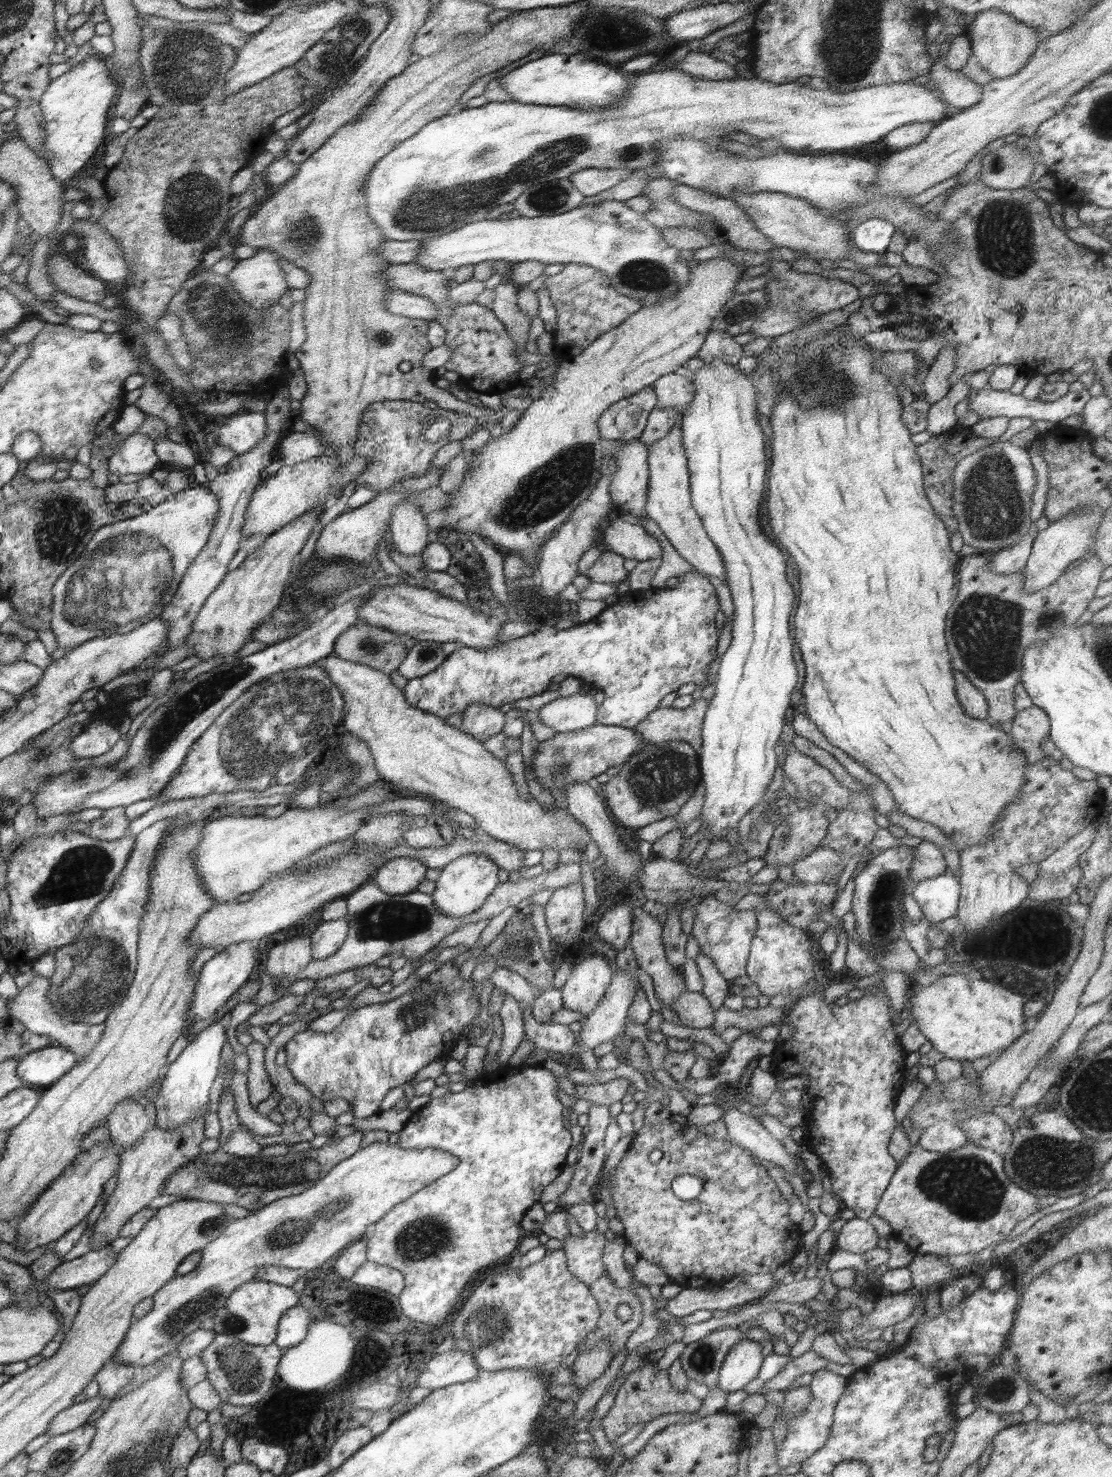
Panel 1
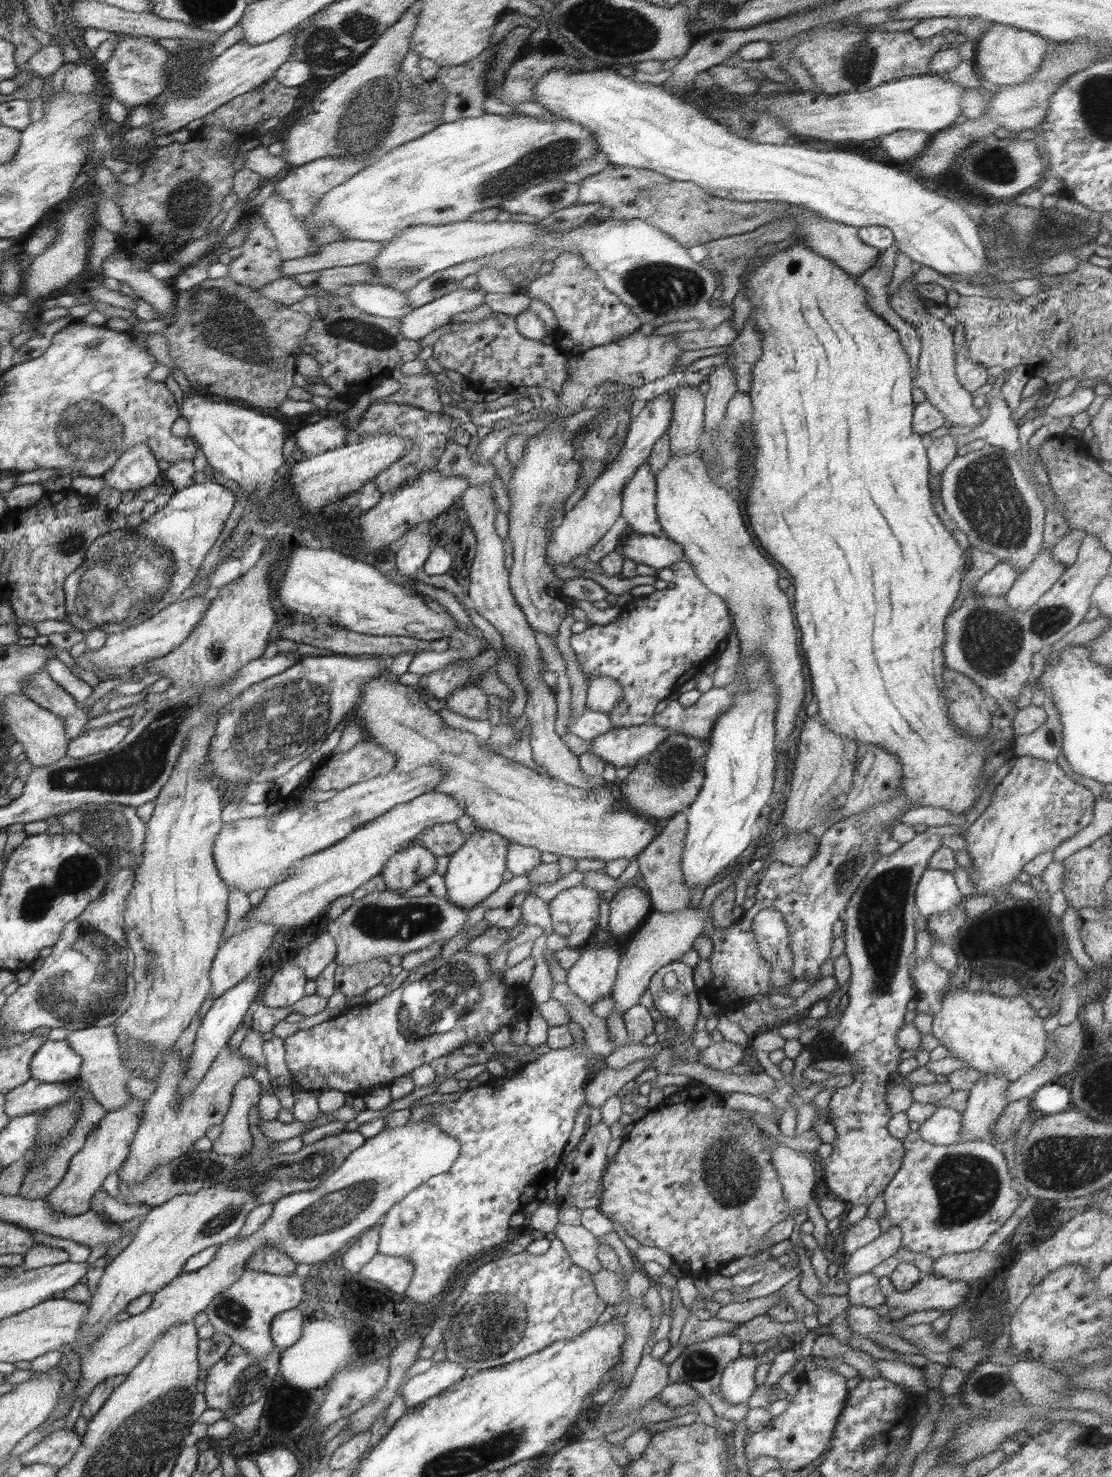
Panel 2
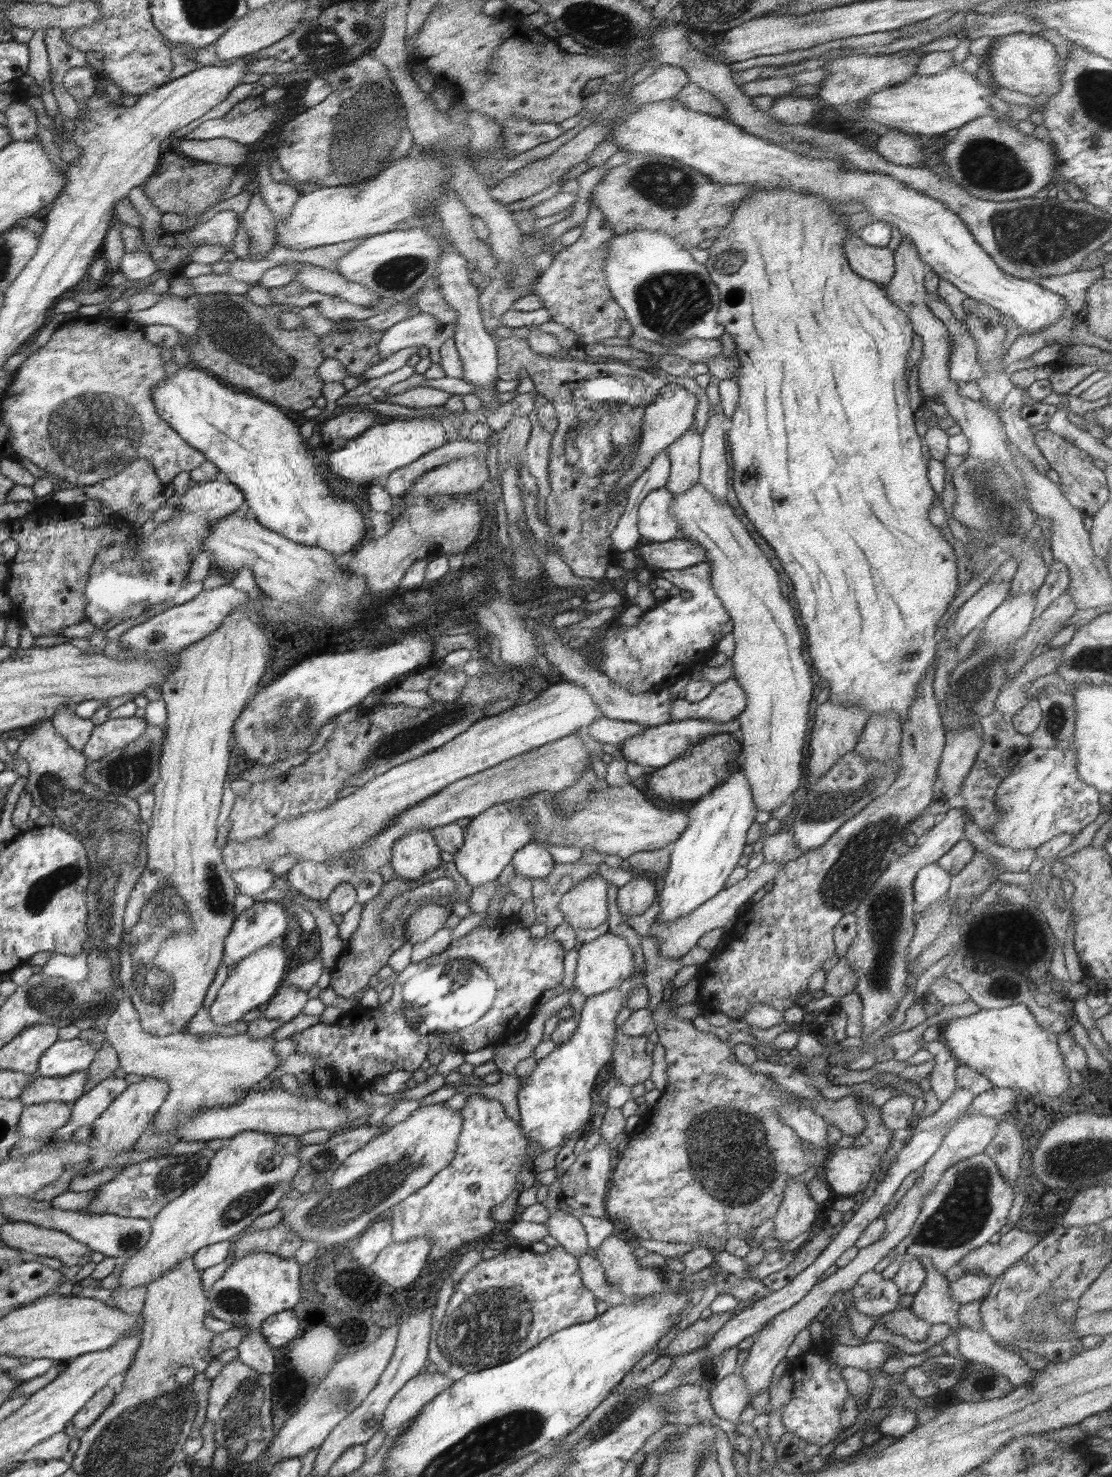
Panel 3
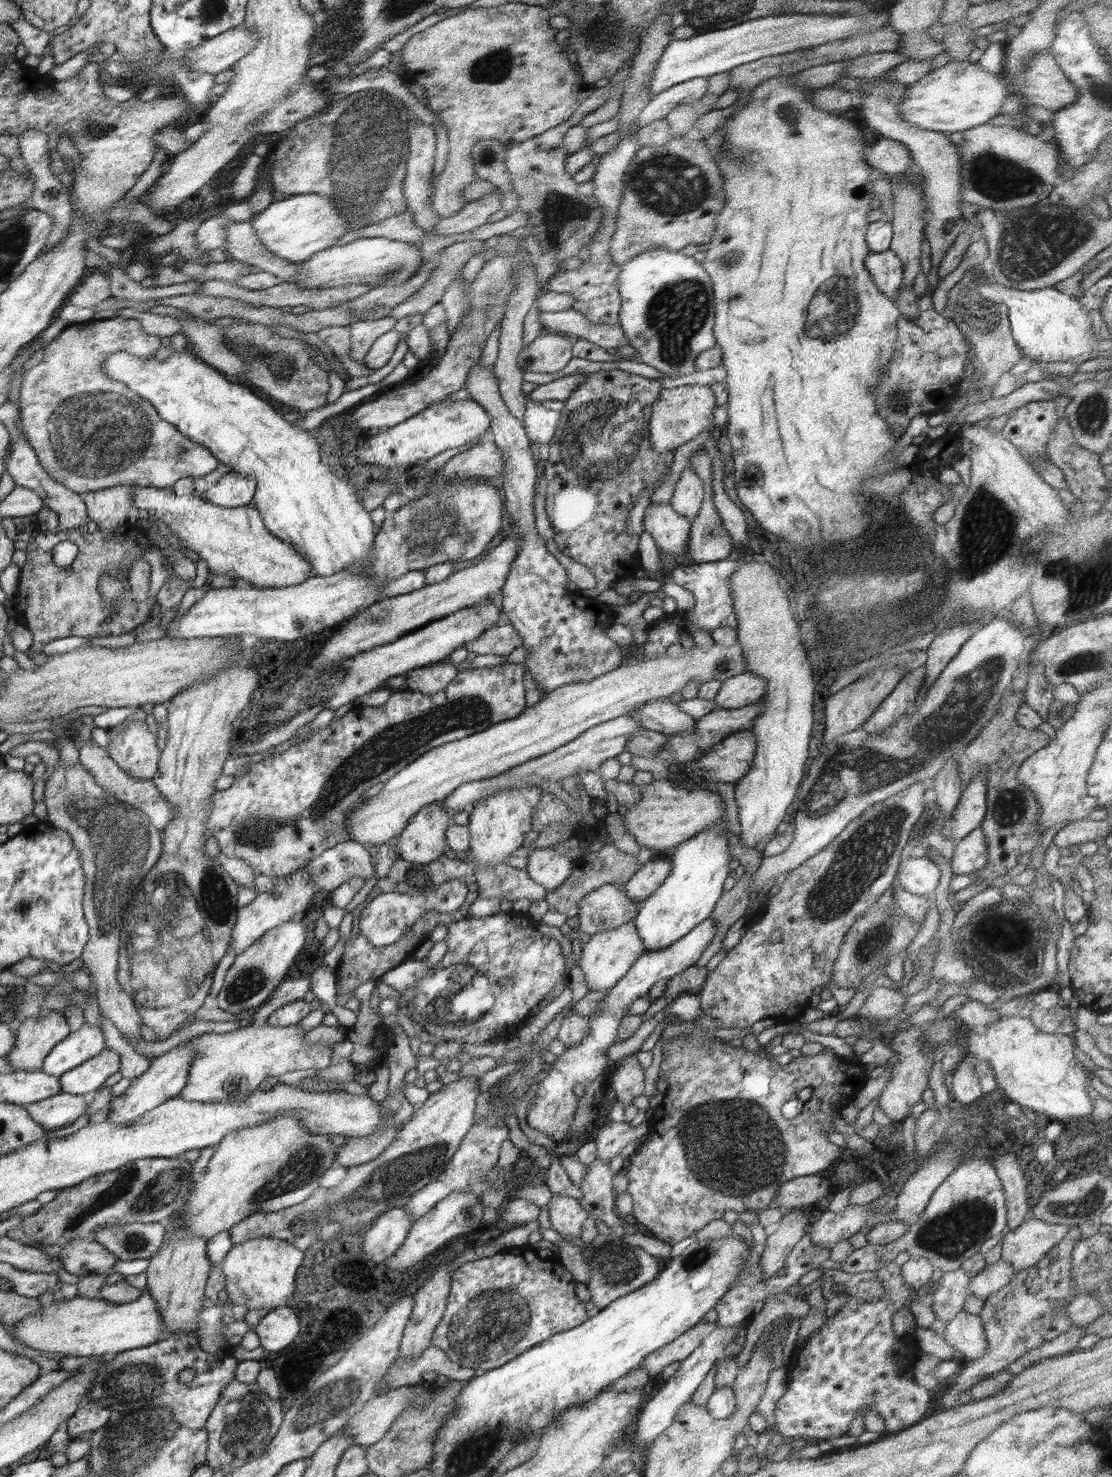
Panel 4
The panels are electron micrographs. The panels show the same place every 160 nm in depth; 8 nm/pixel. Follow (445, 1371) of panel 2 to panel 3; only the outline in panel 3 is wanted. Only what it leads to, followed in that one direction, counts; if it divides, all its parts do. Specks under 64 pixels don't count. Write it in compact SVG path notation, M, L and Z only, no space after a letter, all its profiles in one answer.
M420 1373L409 1380L388 1403L382 1419L381 1430L393 1432L410 1422L435 1396L453 1383L446 1373Z

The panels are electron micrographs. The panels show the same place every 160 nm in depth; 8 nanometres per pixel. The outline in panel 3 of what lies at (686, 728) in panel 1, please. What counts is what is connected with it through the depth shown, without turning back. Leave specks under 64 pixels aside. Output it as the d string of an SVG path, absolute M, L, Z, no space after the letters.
M732 677L715 686L708 698L700 702L674 699L671 704L671 718L674 721L686 719L730 722L746 708L746 693Z

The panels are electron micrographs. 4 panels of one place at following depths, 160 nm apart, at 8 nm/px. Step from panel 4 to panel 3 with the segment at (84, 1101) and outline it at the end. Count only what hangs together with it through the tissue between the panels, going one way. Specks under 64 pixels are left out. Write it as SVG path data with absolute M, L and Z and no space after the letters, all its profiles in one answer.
M55 1101L24 1107L18 1121L17 1134L22 1138L38 1138L55 1132L70 1120L72 1108L74 1103Z

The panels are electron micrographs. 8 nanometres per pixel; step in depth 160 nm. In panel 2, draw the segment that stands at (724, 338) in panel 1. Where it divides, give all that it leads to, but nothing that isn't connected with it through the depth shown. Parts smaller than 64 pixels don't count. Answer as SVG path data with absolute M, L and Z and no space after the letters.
M718 365L706 376L709 389L705 393L704 430L715 429L726 418L727 403L739 391L735 372L726 365Z

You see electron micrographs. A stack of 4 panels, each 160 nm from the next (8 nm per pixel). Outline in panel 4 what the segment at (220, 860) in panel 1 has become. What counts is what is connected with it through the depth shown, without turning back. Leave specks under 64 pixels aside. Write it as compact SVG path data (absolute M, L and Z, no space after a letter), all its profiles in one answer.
M739 641L732 646L715 642L708 649L697 647L694 643L691 648L684 648L684 652L676 658L662 655L622 664L592 682L560 686L558 690L542 696L538 704L526 707L516 718L429 750L412 764L406 765L397 777L385 782L378 794L367 798L345 818L346 831L350 831L349 840L363 845L386 844L398 837L426 805L444 801L462 785L496 777L523 762L548 754L572 742L589 728L629 714L629 710L637 709L644 703L668 700L674 693L682 692L693 680L704 684L748 672Z

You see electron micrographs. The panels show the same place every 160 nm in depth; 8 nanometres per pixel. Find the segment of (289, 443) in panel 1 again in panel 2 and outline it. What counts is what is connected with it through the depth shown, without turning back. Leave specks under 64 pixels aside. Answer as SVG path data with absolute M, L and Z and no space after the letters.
M324 417L324 419L321 419L316 423L306 425L295 432L294 435L296 446L299 448L296 454L298 455L299 459L324 454L325 452L344 446L344 442L346 442L346 434L348 433L346 431L345 423L333 420L330 417Z

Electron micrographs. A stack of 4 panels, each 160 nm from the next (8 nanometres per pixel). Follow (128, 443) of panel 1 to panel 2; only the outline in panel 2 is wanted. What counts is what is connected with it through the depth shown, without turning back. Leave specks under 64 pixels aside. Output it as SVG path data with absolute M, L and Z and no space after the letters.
M147 444L134 445L118 457L113 468L102 477L106 487L116 488L121 493L138 492L154 483L158 475L162 475L158 461Z

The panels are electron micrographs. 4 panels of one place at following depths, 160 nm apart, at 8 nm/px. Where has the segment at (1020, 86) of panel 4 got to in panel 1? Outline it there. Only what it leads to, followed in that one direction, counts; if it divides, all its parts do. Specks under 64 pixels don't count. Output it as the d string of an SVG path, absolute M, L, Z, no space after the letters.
M984 9L982 12L977 12L966 31L971 40L972 55L976 56L980 66L994 79L1018 74L1026 66L1044 36L1034 27L1020 22L1000 9Z

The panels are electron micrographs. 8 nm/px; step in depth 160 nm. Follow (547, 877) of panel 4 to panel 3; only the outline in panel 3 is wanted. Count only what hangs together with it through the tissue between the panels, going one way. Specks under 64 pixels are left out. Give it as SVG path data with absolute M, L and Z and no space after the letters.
M526 843L518 850L512 860L515 874L521 874L526 878L544 878L550 874L554 866L552 855L541 844Z

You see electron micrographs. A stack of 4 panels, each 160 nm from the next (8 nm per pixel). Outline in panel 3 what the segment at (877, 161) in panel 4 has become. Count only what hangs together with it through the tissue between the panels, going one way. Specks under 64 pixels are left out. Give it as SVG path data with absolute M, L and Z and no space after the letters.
M887 131L881 134L880 142L875 151L882 157L886 157L890 162L898 165L922 166L925 160L922 144L904 132Z

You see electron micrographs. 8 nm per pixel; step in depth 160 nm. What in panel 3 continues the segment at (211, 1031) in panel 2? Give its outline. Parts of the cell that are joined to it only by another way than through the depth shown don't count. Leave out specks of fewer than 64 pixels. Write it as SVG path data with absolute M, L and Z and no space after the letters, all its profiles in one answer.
M284 939L276 941L272 946L265 946L249 957L240 961L237 966L230 967L226 982L220 987L216 1000L208 1007L210 1018L215 1025L238 1022L252 1008L260 1008L260 1004L269 1002L281 988L286 974L286 956L284 956Z

